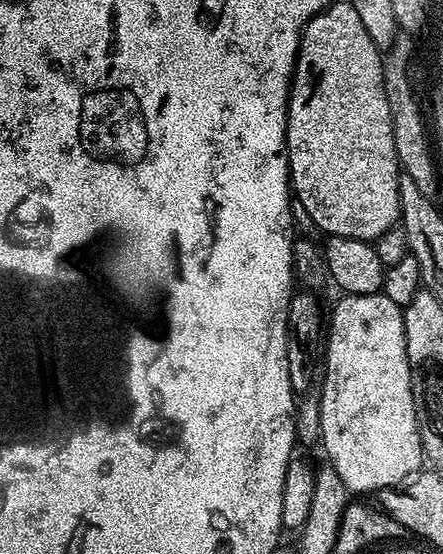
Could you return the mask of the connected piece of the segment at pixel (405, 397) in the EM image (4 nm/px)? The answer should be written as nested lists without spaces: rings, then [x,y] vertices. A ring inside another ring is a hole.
[[[382,291],[373,294],[361,294],[360,296],[344,295],[343,300],[335,304],[335,309],[329,312],[329,331],[325,336],[325,360],[327,356],[327,373],[323,376],[323,393],[317,396],[319,401],[319,426],[318,435],[323,435],[323,448],[327,451],[330,467],[341,474],[341,482],[345,482],[348,493],[371,492],[378,493],[380,488],[391,488],[395,484],[400,484],[402,480],[415,475],[420,471],[424,463],[425,453],[423,450],[423,440],[419,437],[419,423],[415,413],[415,403],[413,402],[413,390],[411,389],[411,367],[409,358],[405,350],[405,322],[403,321],[403,308],[397,302],[383,294]]]

